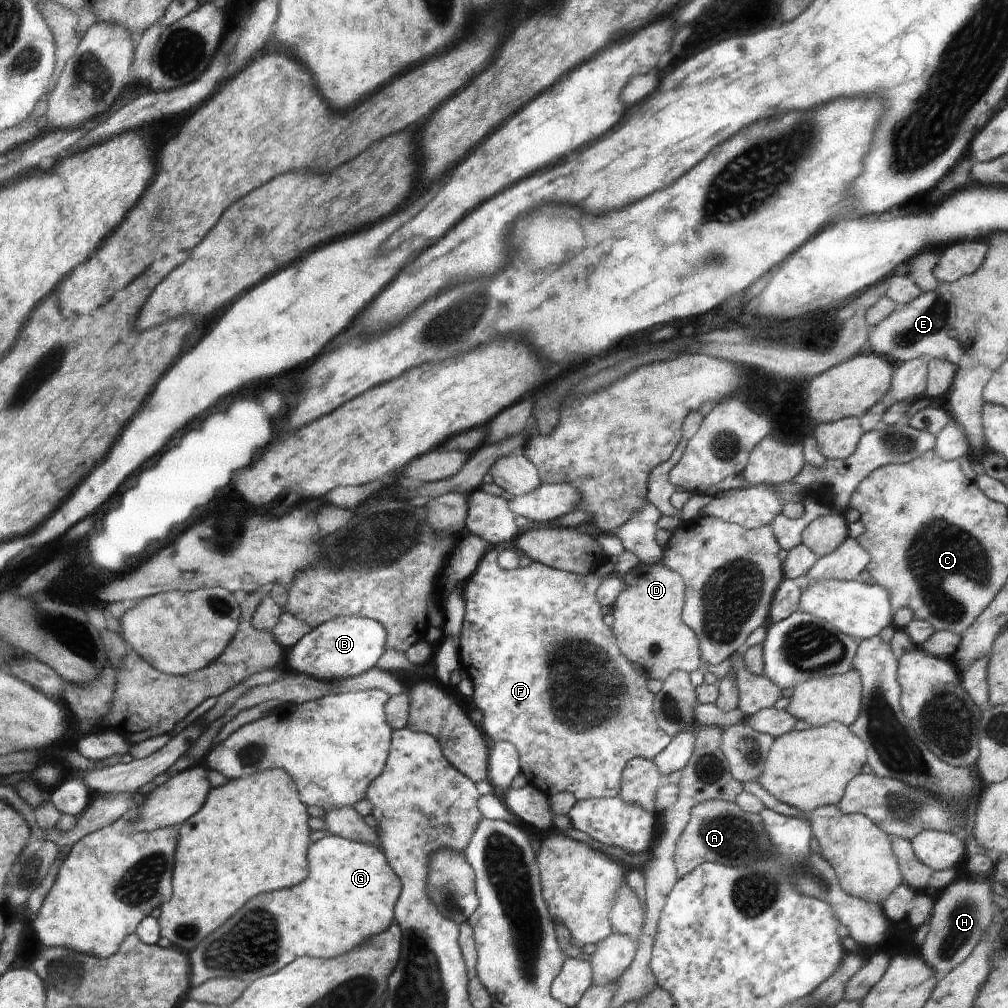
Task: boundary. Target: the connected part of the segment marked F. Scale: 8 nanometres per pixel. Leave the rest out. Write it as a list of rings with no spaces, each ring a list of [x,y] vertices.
[[[490,547],[486,556],[482,558],[478,570],[466,582],[463,590],[466,616],[464,616],[462,634],[459,639],[459,660],[461,665],[464,664],[460,669],[464,668],[464,673],[472,678],[474,702],[484,716],[481,725],[484,726],[484,730],[488,730],[488,736],[492,738],[494,744],[498,740],[504,740],[514,746],[520,746],[520,762],[524,762],[524,776],[528,778],[532,786],[540,786],[544,794],[550,796],[550,794],[566,790],[576,798],[576,801],[618,797],[622,793],[623,770],[627,767],[627,763],[635,757],[652,761],[671,745],[673,738],[654,722],[655,714],[652,714],[652,702],[655,702],[654,694],[646,688],[646,680],[640,678],[634,666],[620,654],[612,630],[602,622],[602,608],[598,604],[598,591],[603,578],[593,573],[578,576],[570,571],[554,570],[540,562],[530,562],[524,568],[506,572],[498,566],[496,556],[498,552]]]

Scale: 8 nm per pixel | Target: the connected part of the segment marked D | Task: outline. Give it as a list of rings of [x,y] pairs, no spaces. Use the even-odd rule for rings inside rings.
[[[639,563],[631,572],[622,576],[626,588],[619,595],[620,602],[614,606],[614,624],[612,630],[616,630],[616,638],[620,638],[620,650],[632,658],[641,670],[644,670],[649,678],[667,681],[676,671],[683,671],[690,675],[694,671],[700,671],[705,666],[700,652],[698,636],[682,622],[682,604],[684,604],[684,582],[675,571],[670,571],[662,563],[646,565]]]

